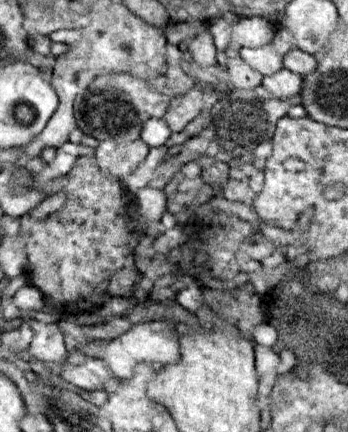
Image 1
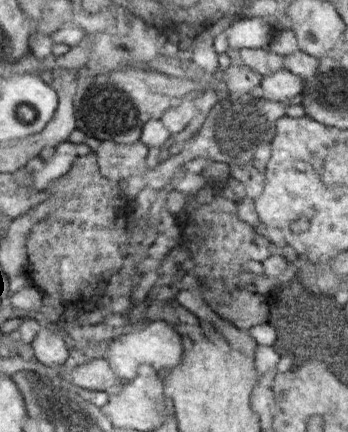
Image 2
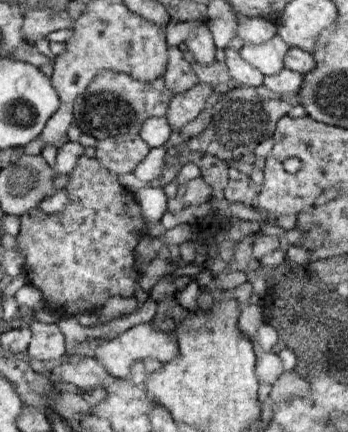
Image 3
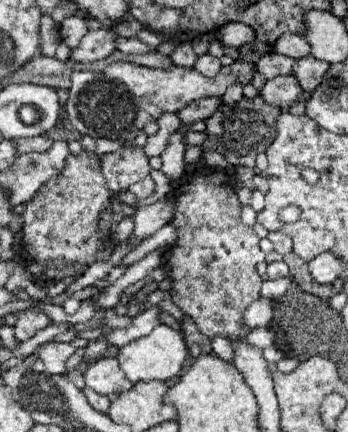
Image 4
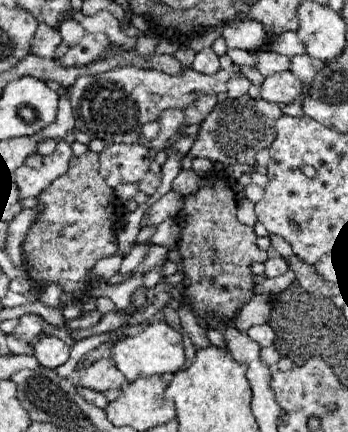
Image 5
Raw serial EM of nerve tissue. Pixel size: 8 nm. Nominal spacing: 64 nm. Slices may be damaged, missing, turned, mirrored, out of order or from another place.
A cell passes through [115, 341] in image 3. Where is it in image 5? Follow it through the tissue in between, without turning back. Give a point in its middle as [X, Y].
[159, 350]

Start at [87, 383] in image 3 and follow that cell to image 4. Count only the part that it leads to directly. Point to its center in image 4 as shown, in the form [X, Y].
[105, 376]

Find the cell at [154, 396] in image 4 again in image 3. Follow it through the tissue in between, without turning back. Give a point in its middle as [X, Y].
[127, 405]

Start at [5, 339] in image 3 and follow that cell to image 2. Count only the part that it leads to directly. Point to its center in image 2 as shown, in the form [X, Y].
[27, 333]

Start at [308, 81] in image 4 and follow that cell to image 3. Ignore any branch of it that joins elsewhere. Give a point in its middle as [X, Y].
[301, 61]

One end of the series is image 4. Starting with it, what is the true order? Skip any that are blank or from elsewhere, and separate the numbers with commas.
4, 5, 2, 1, 3

